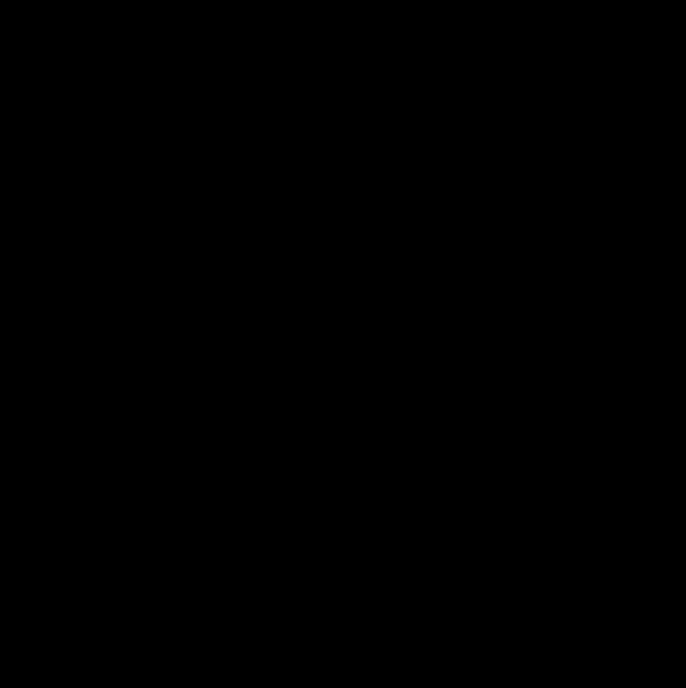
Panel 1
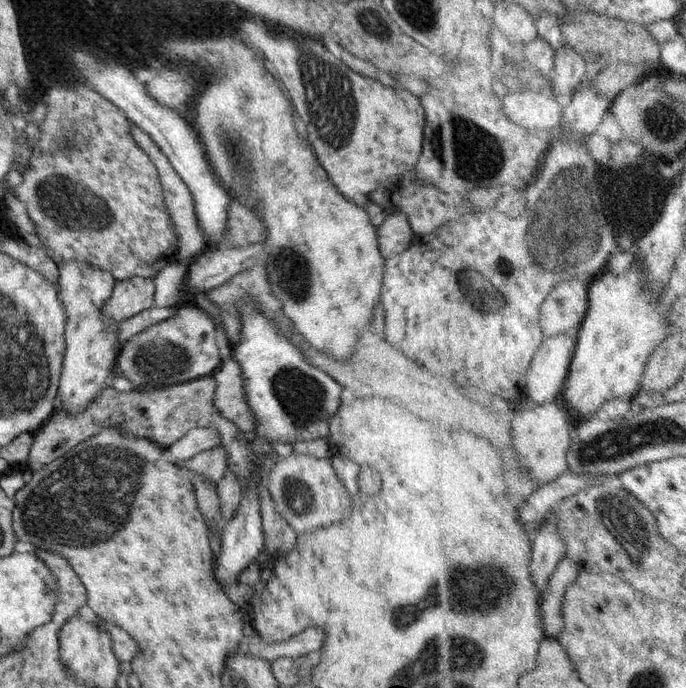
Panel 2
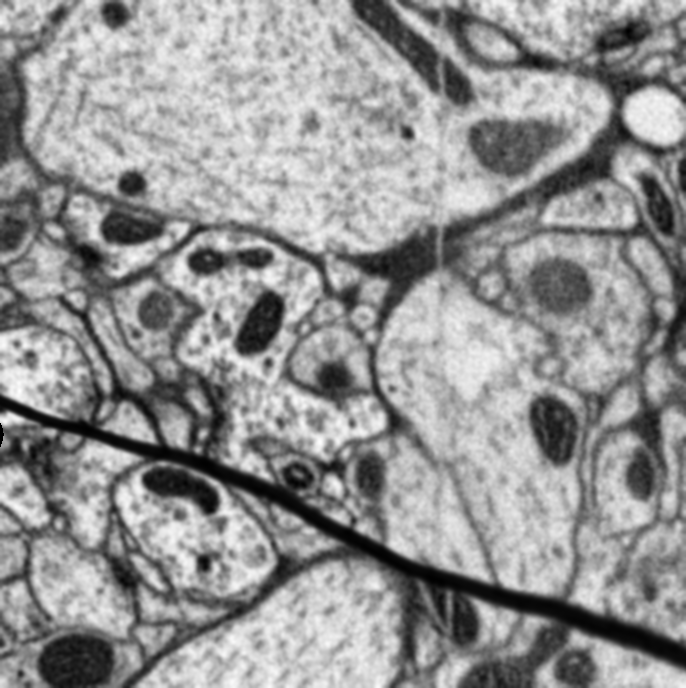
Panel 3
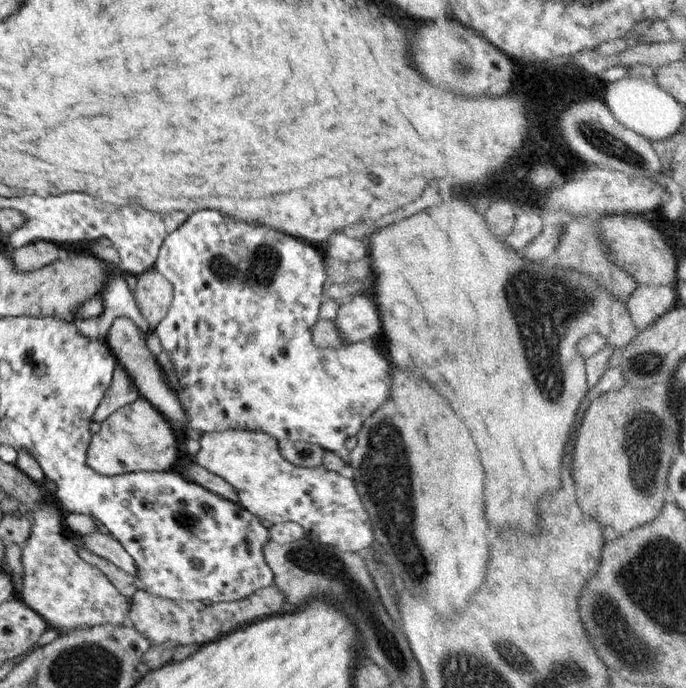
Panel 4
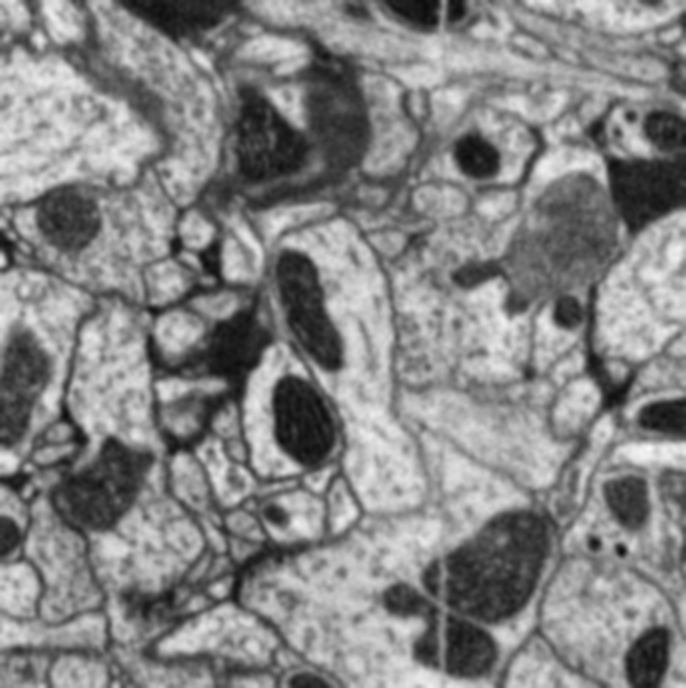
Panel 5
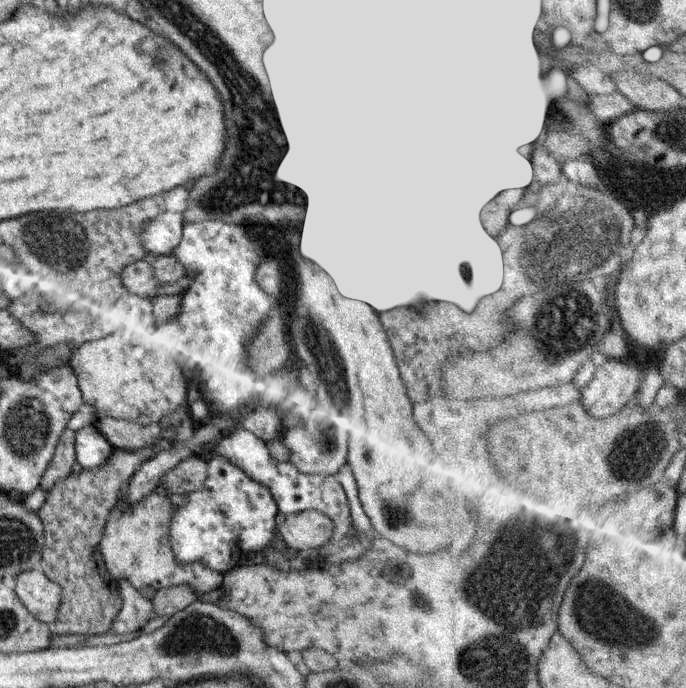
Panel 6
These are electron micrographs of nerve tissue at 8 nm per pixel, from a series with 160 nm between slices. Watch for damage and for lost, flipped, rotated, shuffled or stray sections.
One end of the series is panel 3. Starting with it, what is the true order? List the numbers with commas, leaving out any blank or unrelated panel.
3, 4, 6, 5, 2

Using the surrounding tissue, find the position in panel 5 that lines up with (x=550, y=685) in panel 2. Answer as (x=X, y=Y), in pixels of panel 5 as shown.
(x=540, y=678)

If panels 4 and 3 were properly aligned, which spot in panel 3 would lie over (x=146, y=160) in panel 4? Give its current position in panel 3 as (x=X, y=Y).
(x=135, y=174)

